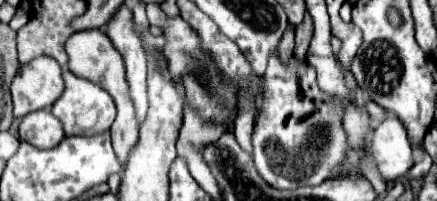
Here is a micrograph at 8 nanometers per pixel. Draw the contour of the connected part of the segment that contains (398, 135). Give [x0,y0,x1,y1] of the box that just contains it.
[370,116,414,180]

